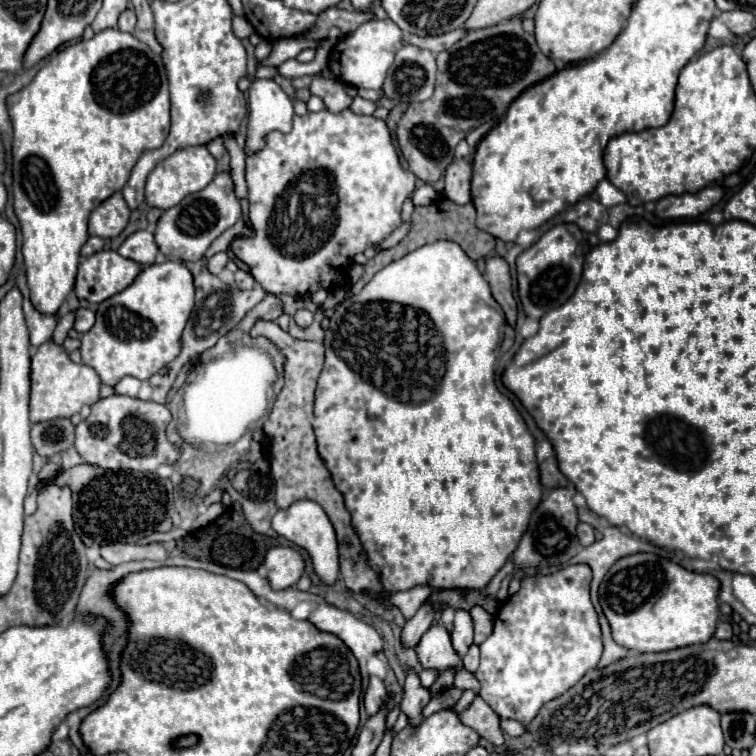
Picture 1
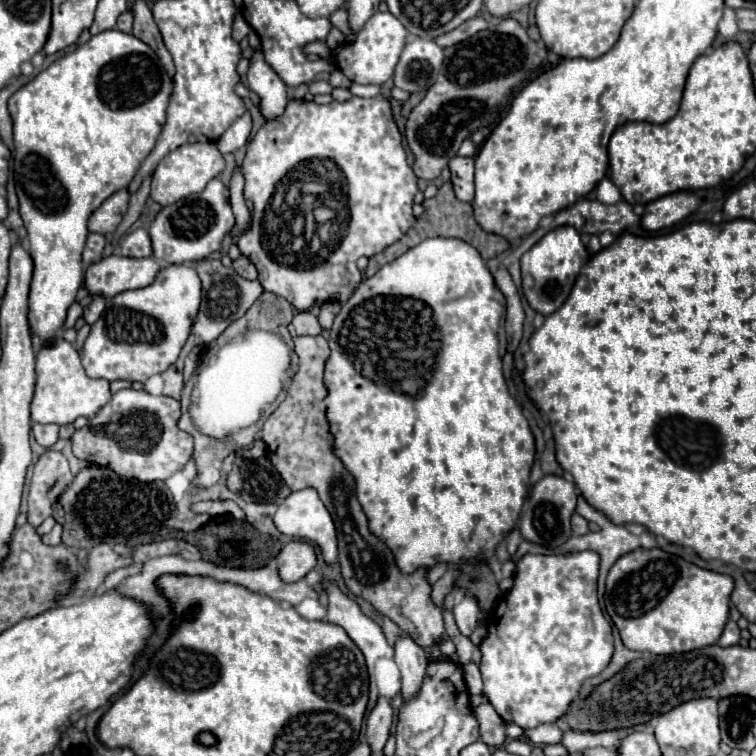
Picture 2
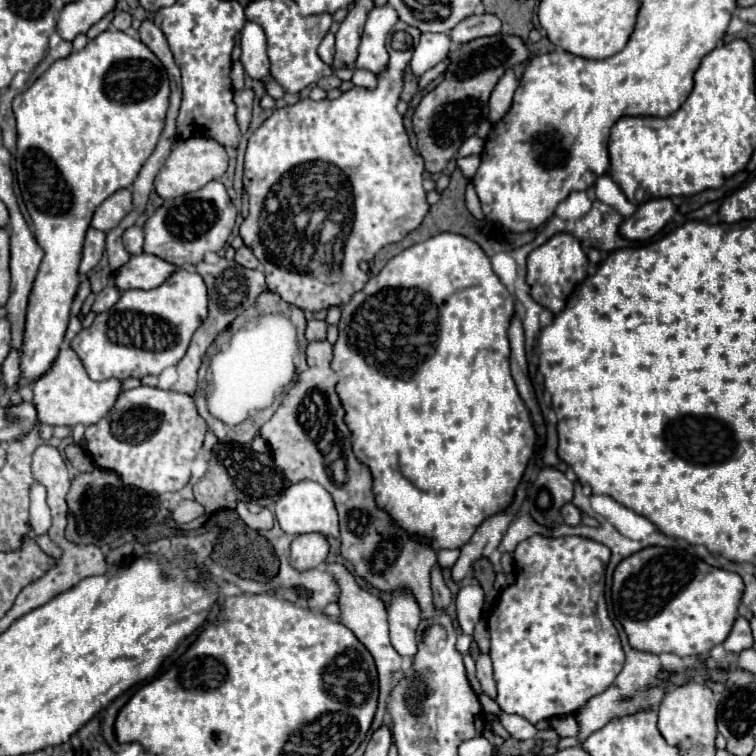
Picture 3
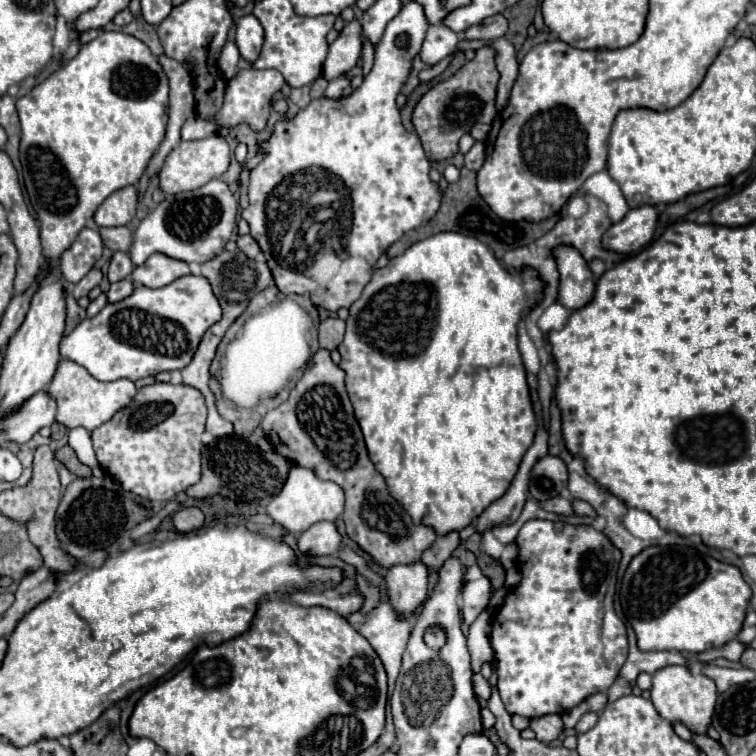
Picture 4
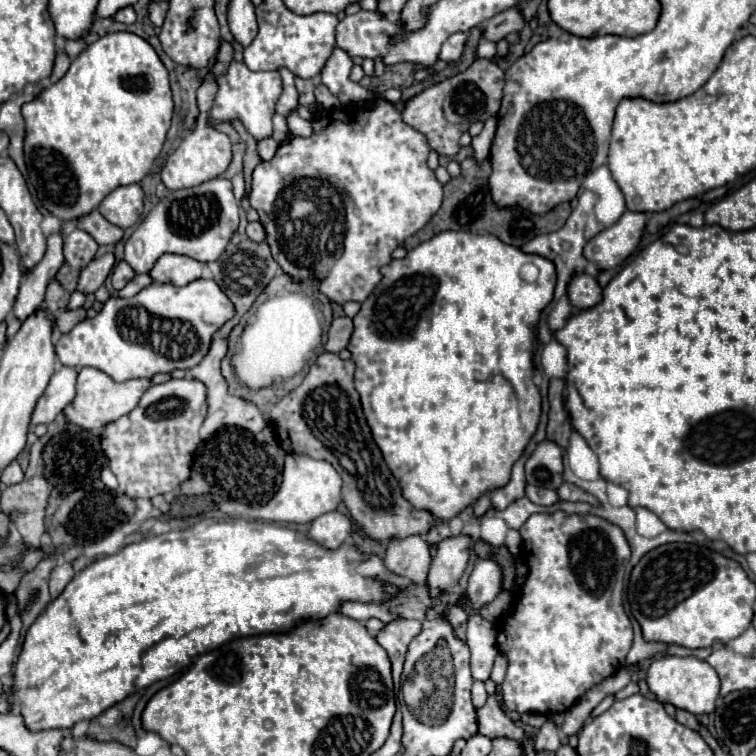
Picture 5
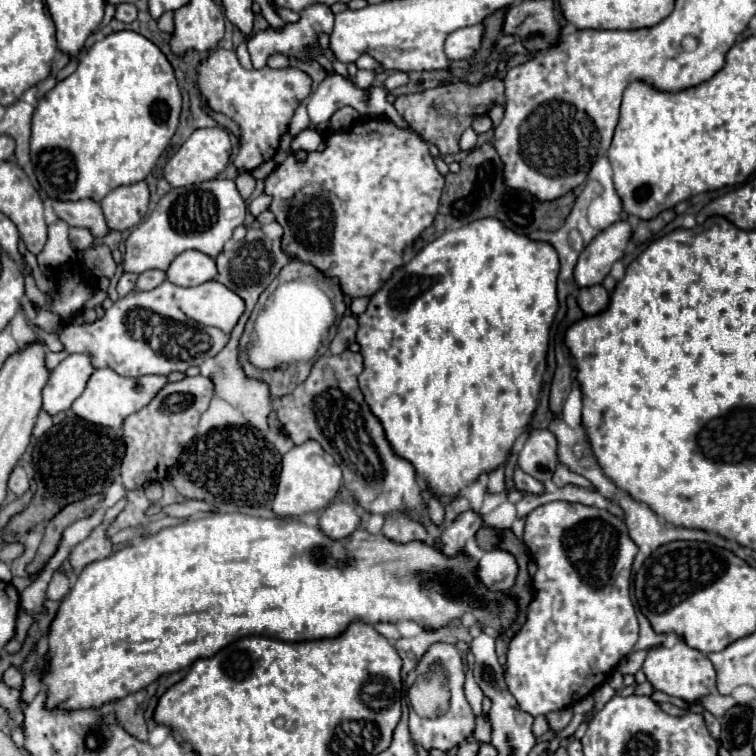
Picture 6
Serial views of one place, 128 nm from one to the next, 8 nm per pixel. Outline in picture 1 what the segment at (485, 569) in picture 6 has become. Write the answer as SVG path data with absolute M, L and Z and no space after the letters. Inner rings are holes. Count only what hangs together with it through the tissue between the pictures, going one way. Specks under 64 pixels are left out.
M464 610L456 612L454 630L450 632L450 638L452 638L452 646L454 646L456 654L466 656L466 652L472 644L472 620L470 620L468 612L464 612Z

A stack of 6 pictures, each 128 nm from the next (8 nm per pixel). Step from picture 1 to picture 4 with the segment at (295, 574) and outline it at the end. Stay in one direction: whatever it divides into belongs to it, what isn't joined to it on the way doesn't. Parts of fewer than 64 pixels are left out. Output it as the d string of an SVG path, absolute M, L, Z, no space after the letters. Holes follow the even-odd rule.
M316 522L298 538L298 548L306 556L332 556L340 548L340 534L332 522Z

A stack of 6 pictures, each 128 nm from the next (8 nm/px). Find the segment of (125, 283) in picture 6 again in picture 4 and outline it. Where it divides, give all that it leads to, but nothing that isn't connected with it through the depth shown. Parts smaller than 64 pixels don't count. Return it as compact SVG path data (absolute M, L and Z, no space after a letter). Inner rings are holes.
M114 252L110 266L108 266L108 280L110 282L118 282L130 276L130 272L134 270L134 264L128 256L128 252Z

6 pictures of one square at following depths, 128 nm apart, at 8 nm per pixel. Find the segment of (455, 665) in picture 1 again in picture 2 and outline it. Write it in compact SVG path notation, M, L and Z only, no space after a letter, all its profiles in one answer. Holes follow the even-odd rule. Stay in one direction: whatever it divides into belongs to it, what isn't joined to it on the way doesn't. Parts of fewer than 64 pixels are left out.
M294 336L292 342L300 368L294 374L292 384L288 386L286 400L270 414L270 418L262 426L262 440L268 446L270 462L292 492L302 488L316 488L320 500L324 502L336 524L338 562L346 588L354 596L360 596L362 600L370 602L378 612L388 616L394 624L400 626L402 632L412 632L412 636L420 640L422 648L438 646L438 642L446 634L444 618L442 610L436 608L430 600L426 570L420 568L414 574L402 574L396 568L390 550L368 530L368 520L356 500L352 474L332 454L332 436L328 432L322 404L326 396L326 386L322 382L324 362L330 356L328 342L322 336Z

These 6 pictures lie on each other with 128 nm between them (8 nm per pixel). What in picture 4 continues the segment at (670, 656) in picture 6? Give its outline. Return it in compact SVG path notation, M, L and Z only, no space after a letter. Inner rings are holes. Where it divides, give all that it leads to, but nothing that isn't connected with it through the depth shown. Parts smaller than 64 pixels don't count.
M668 666L658 670L652 676L652 704L658 710L658 714L668 720L670 724L684 724L690 732L696 734L708 734L708 726L712 722L712 712L716 704L716 686L706 676L690 676L688 668L684 666Z

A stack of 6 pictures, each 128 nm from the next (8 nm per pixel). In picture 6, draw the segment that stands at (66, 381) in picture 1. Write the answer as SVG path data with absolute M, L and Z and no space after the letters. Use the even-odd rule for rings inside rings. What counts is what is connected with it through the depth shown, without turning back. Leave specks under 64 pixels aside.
M110 368L94 370L84 392L76 402L72 404L72 412L80 416L82 420L88 420L92 424L108 426L108 428L120 428L124 418L138 412L144 408L156 394L158 390L166 384L166 376L140 376L140 378L122 378Z

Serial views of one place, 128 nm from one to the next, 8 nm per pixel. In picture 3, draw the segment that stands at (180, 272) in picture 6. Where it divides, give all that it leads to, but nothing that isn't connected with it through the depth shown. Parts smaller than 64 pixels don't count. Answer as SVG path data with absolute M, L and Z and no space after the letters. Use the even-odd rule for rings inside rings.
M138 254L128 260L128 264L116 268L112 272L112 282L120 292L140 288L140 290L152 290L160 286L170 274L174 272L174 266L166 260L152 256L152 254Z

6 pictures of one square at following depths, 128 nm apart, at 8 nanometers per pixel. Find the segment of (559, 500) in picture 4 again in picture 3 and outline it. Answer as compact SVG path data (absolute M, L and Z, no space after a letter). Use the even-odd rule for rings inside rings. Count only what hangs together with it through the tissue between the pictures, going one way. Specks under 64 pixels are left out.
M566 504L562 508L562 518L568 526L578 526L582 522L582 512L574 504Z

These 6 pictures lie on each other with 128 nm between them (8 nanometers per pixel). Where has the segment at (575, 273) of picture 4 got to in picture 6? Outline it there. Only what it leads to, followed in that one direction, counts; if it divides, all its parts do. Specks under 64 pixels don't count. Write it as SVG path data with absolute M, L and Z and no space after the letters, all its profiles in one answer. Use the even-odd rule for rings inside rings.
M596 284L592 288L580 288L578 306L582 308L582 312L592 316L592 314L602 312L608 306L608 298L610 298L608 292L600 284Z

